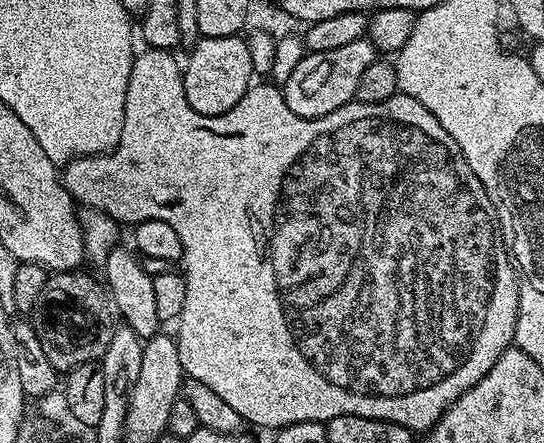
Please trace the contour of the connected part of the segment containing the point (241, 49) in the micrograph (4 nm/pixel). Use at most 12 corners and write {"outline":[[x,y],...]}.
{"outline":[[241,35],[202,36],[182,69],[188,106],[224,114],[255,79]]}

